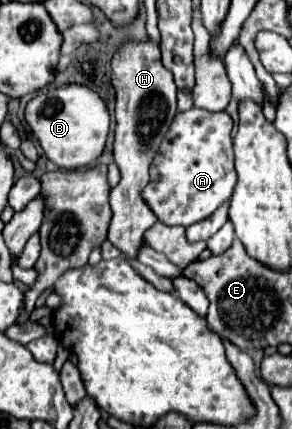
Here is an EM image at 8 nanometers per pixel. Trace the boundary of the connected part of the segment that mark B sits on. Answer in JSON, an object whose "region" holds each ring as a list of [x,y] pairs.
{"region":[[[67,83],[55,89],[43,89],[35,95],[25,107],[25,121],[31,127],[33,135],[39,139],[47,159],[51,159],[61,169],[77,169],[91,165],[105,147],[109,131],[109,111],[105,101],[93,89]]]}

